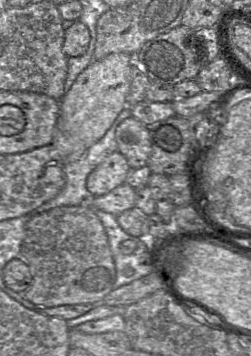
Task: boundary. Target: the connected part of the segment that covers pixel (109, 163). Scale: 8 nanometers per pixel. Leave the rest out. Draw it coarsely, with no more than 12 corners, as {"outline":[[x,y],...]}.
{"outline":[[119,151],[87,177],[90,197],[125,183],[130,168]]}

